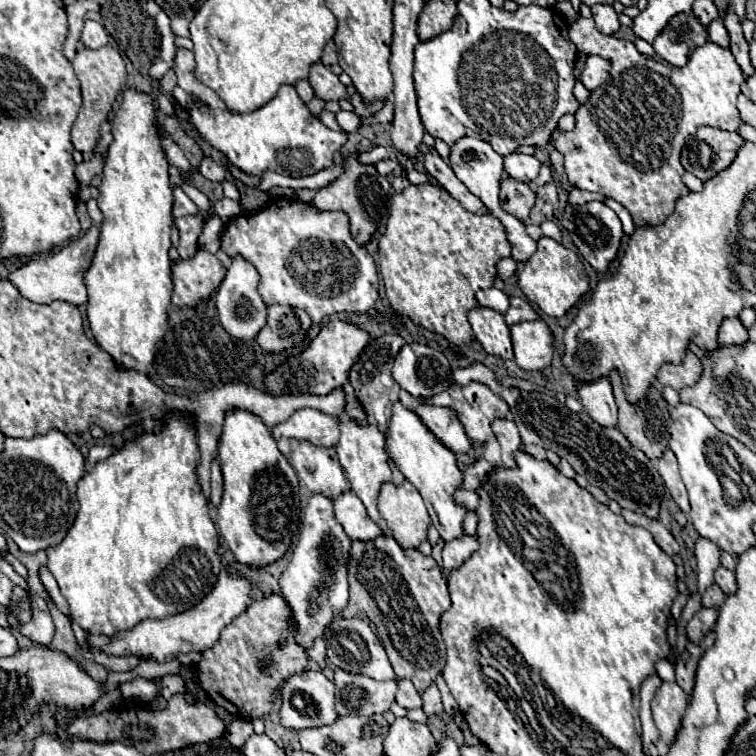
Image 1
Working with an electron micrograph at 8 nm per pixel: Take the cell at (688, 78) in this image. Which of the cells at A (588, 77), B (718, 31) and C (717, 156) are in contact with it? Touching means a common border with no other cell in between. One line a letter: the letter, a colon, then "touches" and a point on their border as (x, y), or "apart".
A: touches (608, 72)
B: touches (718, 44)
C: touches (693, 135)

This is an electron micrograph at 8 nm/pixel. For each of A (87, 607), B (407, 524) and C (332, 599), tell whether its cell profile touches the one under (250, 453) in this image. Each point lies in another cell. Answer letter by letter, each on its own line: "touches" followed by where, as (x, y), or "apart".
A: touches (216, 527)
B: apart
C: touches (299, 524)

